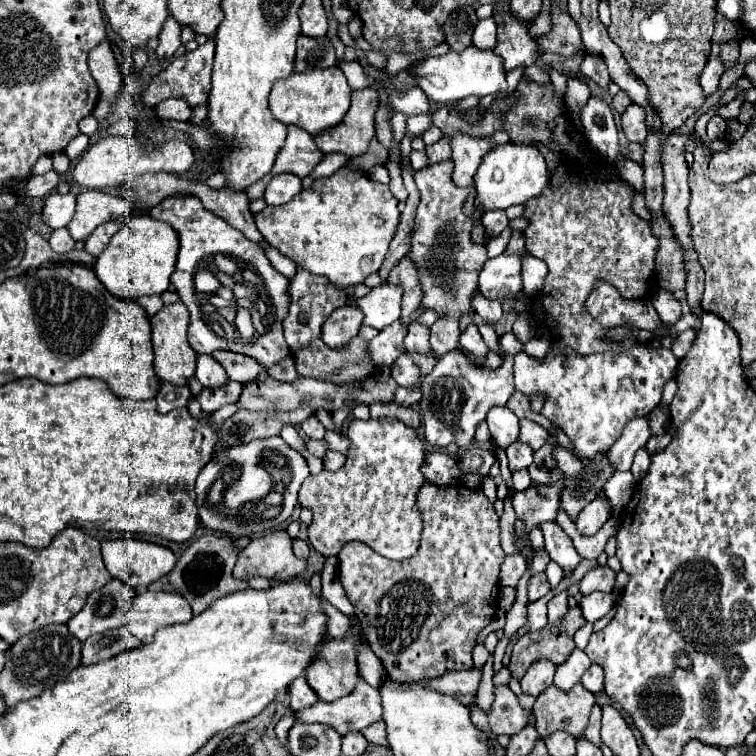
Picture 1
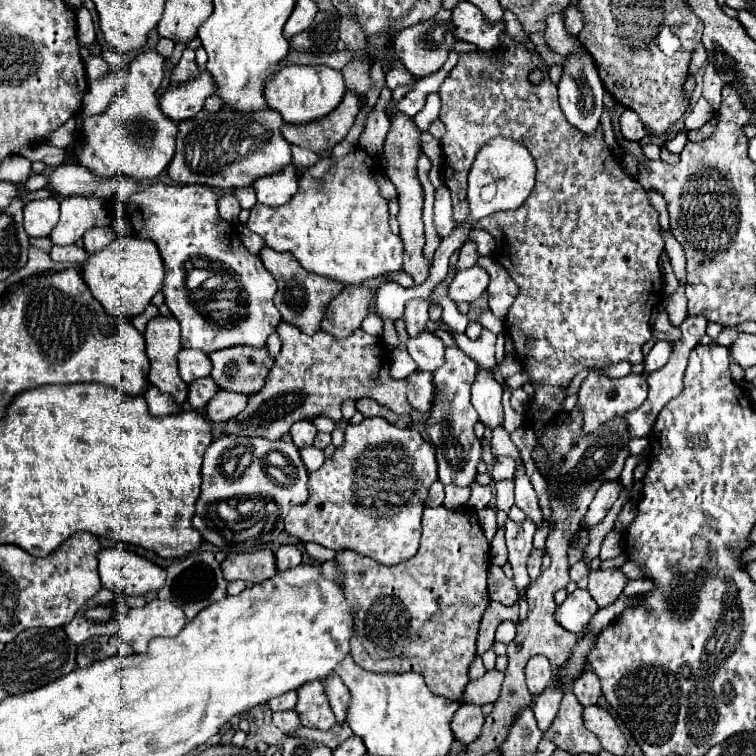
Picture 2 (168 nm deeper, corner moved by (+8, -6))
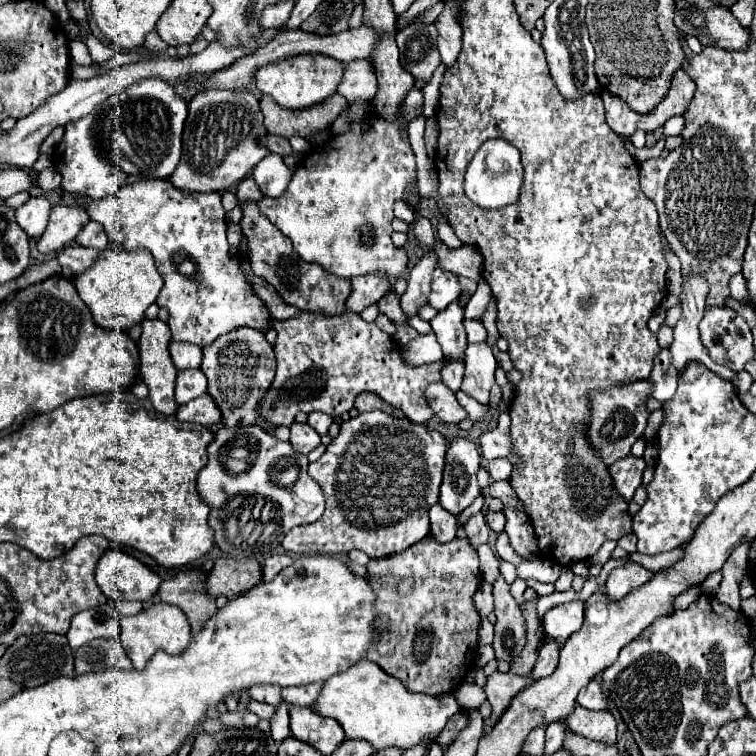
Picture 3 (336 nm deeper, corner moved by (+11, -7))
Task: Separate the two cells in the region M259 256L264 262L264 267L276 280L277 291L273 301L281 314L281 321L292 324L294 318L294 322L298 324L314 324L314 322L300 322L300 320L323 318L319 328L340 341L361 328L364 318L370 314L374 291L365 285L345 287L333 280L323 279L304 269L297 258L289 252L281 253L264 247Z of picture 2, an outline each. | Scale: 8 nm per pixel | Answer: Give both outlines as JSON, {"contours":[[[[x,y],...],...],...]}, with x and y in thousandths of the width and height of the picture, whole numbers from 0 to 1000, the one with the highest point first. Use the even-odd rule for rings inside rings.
{"contours":[[[[349,327],[343,339],[349,347],[349,353],[357,358],[357,362],[365,370],[366,385],[361,398],[364,398],[365,409],[372,415],[372,425],[380,429],[386,429],[386,421],[394,429],[415,429],[415,426],[397,426],[397,423],[427,421],[437,398],[450,390],[456,381],[456,378],[443,374],[440,370],[427,369],[427,366],[407,360],[393,341],[382,333],[372,335]]],[[[483,377],[456,380],[450,390],[437,398],[422,434],[425,434],[427,439],[437,442],[443,450],[450,451],[456,448],[463,444],[466,439],[478,434],[481,421],[489,415],[493,396],[495,385]]]]}

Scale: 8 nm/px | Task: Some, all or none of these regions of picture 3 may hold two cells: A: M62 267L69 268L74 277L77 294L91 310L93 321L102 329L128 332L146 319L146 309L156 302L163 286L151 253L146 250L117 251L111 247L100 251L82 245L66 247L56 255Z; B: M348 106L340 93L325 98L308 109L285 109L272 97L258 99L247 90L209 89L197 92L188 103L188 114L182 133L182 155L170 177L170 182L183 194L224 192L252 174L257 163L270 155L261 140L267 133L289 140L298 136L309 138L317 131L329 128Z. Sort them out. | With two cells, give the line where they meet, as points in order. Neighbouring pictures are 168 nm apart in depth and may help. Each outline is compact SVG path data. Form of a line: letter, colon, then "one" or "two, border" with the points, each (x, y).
A: two, border (100, 252), (92, 265), (75, 276)
B: two, border (259, 99), (262, 124), (268, 132)

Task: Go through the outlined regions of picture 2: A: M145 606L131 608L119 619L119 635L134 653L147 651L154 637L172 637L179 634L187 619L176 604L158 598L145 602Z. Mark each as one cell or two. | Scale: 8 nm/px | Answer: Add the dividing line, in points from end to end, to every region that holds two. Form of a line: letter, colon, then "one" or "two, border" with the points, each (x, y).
A: one

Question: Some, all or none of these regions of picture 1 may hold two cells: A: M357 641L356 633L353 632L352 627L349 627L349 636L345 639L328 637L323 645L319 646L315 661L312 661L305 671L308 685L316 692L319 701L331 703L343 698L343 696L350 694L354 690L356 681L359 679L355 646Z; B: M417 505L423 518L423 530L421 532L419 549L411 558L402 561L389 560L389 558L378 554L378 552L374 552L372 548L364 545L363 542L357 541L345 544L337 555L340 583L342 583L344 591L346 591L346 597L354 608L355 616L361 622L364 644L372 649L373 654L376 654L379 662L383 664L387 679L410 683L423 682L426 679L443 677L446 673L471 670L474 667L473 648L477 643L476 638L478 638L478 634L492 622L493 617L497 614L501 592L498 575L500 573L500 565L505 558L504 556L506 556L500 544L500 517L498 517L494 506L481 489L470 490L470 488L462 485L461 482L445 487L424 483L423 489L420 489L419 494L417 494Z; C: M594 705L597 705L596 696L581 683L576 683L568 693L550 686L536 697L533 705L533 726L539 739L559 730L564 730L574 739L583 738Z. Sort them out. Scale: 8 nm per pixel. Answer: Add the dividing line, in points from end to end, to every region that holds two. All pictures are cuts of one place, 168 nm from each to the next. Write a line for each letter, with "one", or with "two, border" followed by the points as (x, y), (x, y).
A: one
B: one
C: one

